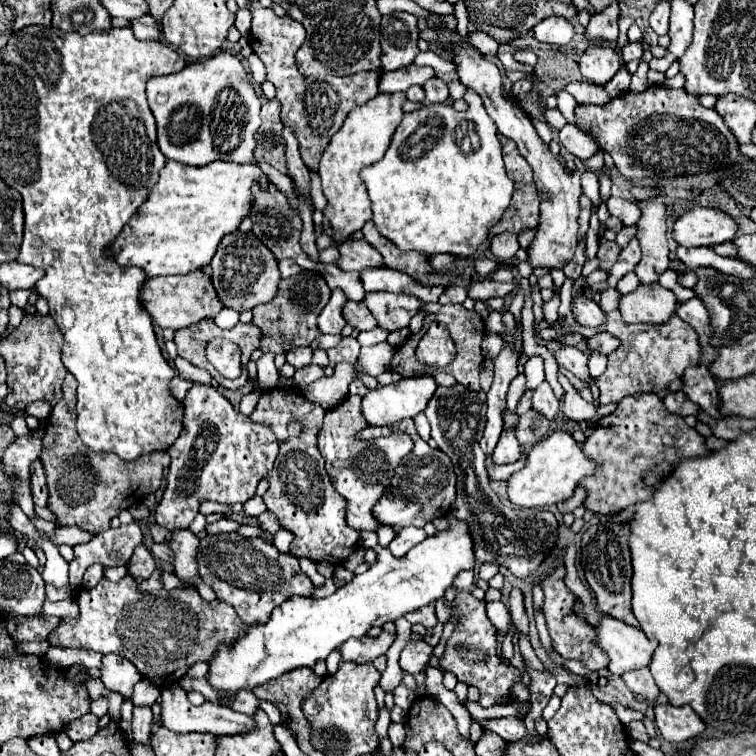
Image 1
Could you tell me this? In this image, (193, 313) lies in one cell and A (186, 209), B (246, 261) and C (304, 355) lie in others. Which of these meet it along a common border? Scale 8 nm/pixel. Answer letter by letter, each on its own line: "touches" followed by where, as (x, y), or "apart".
A: touches (178, 274)
B: touches (215, 290)
C: apart

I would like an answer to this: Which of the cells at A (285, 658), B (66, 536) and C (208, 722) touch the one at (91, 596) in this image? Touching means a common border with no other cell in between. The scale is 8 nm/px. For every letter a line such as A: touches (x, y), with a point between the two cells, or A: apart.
A: touches (226, 642)
B: apart
C: touches (170, 685)

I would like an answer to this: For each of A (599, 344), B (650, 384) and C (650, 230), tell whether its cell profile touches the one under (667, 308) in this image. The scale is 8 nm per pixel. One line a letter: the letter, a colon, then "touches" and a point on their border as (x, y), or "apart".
A: apart
B: touches (642, 323)
C: touches (649, 284)

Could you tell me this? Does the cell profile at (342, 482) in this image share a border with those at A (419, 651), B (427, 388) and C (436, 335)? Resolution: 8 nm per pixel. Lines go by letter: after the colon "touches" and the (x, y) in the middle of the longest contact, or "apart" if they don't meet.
A: apart
B: touches (362, 413)
C: apart

